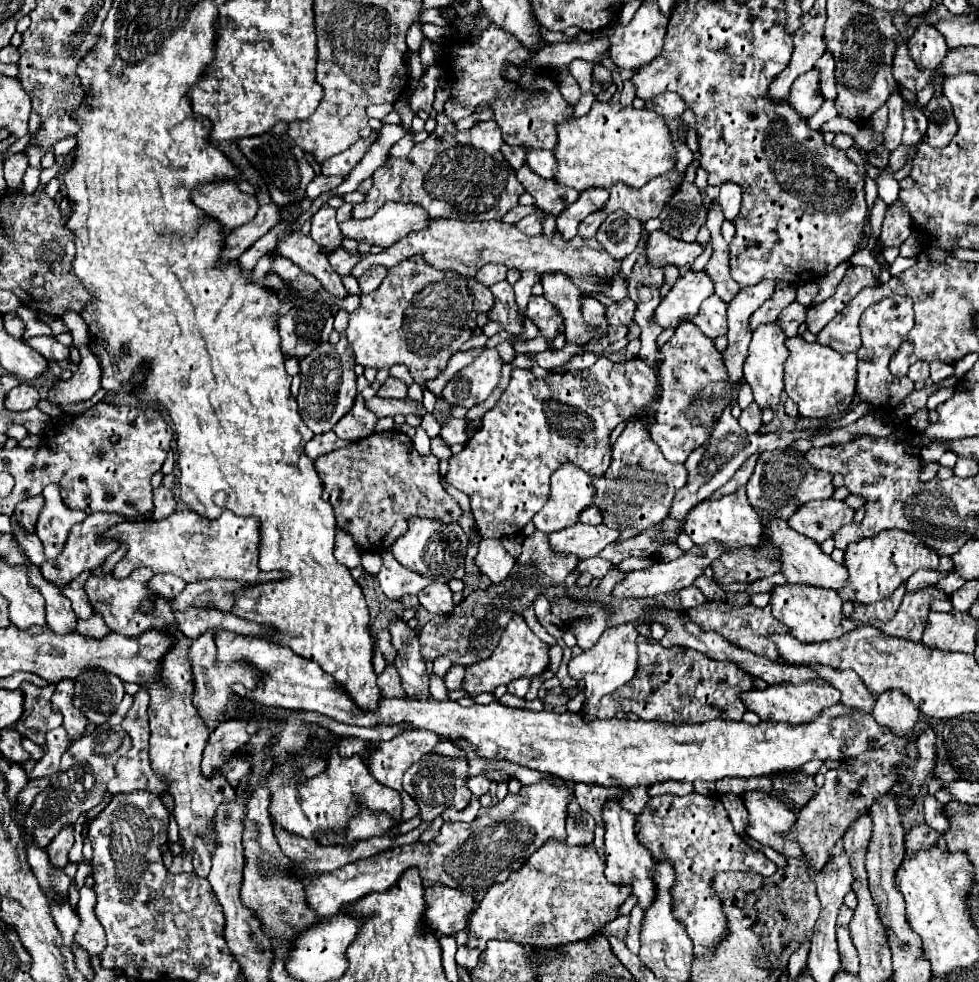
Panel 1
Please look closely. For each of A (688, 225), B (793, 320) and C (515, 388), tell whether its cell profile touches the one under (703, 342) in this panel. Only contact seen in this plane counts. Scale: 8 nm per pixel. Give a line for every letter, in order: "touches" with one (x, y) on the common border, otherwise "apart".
A: apart
B: apart
C: touches (659, 386)

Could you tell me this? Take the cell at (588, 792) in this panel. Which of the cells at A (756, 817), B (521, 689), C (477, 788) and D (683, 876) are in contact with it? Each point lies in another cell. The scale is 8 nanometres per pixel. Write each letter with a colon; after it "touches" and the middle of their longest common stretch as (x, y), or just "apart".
A: apart
B: apart
C: apart
D: apart

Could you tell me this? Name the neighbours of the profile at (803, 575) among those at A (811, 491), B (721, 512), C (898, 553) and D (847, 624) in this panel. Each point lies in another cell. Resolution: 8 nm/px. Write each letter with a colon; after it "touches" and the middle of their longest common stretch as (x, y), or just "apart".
A: touches (775, 517)
B: touches (763, 526)
C: touches (848, 577)
D: touches (813, 586)

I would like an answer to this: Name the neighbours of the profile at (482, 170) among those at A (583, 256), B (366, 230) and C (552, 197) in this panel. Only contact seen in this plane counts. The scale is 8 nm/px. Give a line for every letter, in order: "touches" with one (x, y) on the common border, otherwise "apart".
A: touches (466, 220)
B: touches (395, 201)
C: touches (519, 181)

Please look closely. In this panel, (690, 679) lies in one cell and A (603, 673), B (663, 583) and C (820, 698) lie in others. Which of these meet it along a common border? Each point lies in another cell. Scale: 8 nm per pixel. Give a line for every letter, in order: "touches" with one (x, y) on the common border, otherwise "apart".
A: touches (624, 684)
B: apart
C: touches (742, 700)

